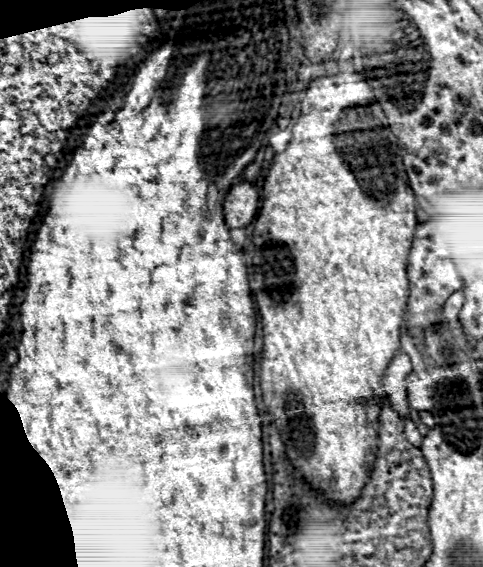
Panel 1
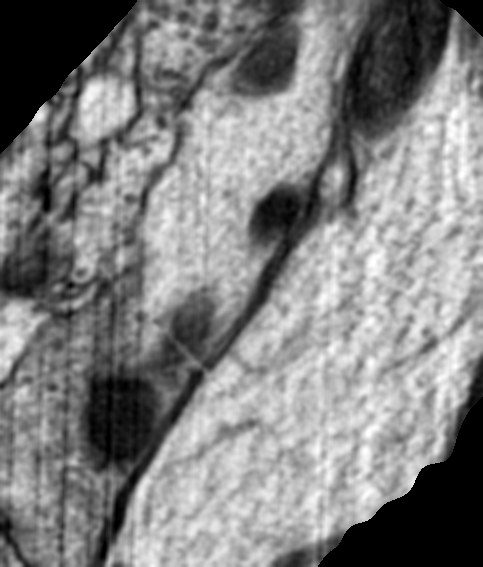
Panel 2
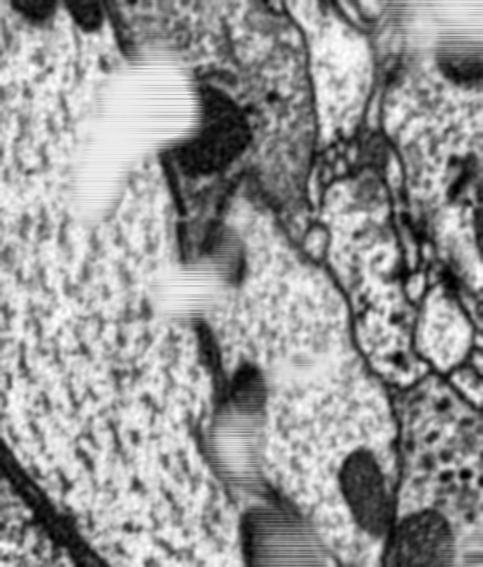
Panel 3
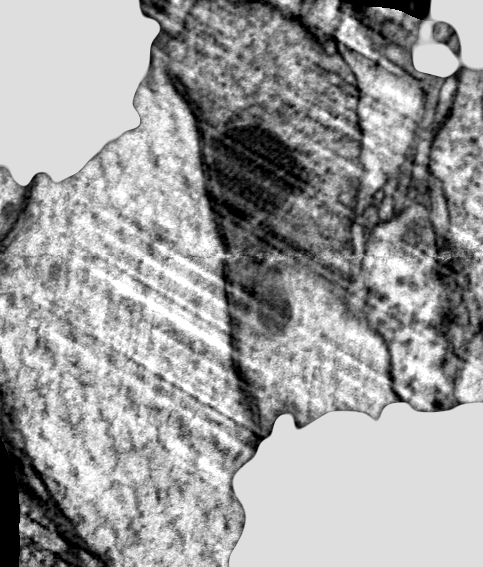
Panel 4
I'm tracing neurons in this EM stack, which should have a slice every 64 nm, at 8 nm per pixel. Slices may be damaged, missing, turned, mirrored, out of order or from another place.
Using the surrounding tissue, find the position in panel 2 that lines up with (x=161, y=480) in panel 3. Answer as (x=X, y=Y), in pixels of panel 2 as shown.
(x=407, y=204)

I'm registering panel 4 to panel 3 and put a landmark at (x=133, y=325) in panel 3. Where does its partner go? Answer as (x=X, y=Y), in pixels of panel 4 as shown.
(x=173, y=361)

